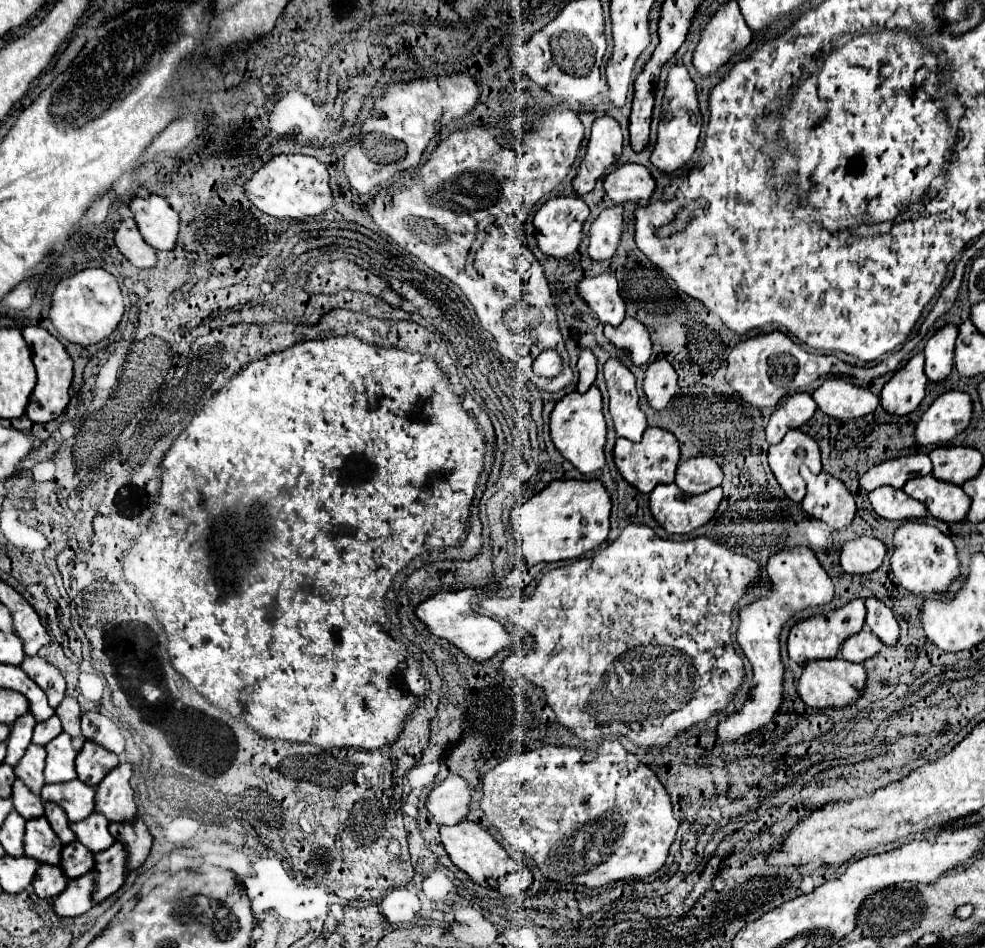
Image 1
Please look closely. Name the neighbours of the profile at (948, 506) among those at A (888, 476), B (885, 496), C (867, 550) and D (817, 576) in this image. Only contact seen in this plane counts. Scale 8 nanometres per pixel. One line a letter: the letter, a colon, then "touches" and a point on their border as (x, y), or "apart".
A: touches (915, 476)
B: touches (916, 499)
C: apart
D: apart

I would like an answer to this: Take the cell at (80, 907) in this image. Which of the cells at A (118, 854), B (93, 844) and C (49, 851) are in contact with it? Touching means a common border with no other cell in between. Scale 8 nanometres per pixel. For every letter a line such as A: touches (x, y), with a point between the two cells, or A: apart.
A: touches (95, 887)
B: apart
C: apart

